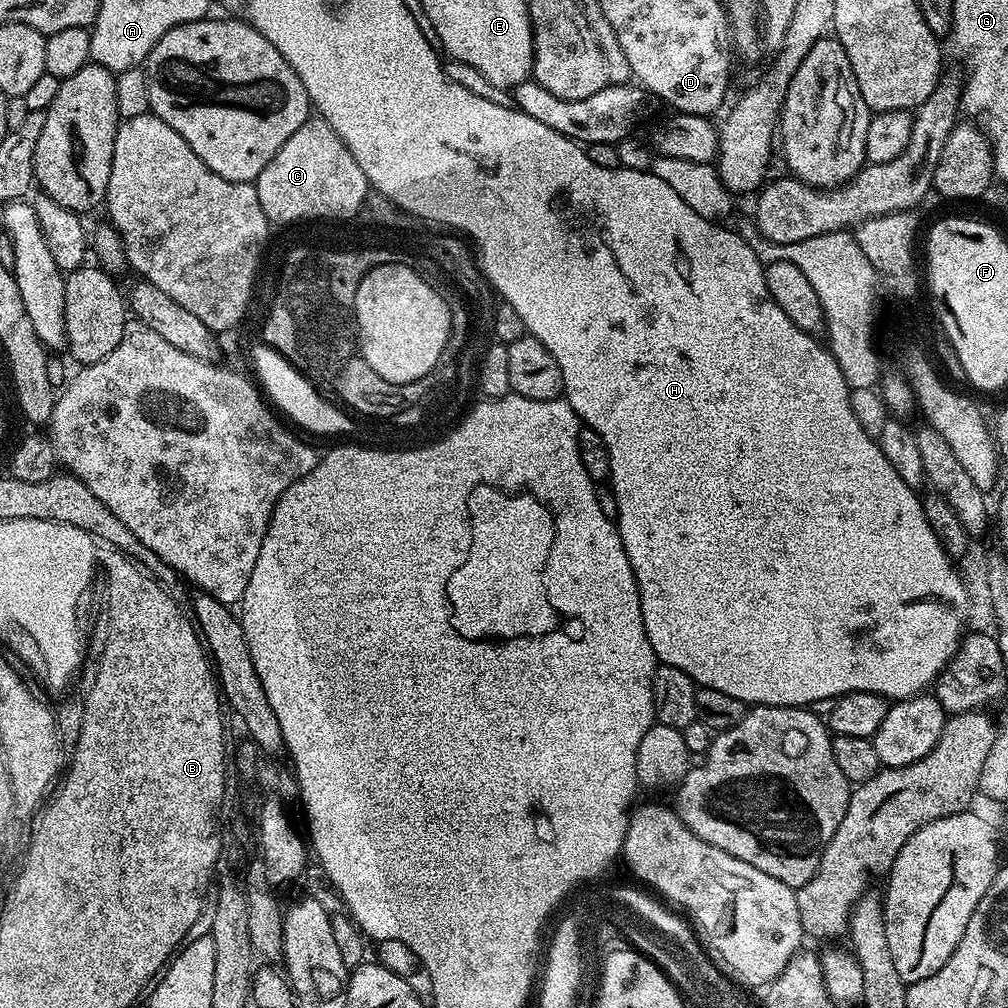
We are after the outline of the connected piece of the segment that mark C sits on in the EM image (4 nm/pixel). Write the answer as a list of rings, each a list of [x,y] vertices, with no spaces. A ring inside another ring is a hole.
[[[310,118],[298,126],[254,183],[258,202],[262,202],[268,215],[276,220],[292,220],[292,217],[313,213],[349,217],[370,191],[362,166],[354,162],[354,154],[346,150],[342,138],[334,134],[332,127],[319,118]]]

